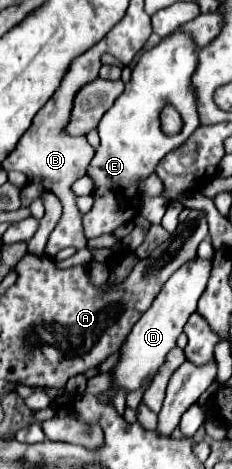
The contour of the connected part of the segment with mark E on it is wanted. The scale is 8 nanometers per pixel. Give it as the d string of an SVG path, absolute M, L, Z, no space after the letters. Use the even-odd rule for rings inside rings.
M175 30L155 48L143 52L139 62L135 64L131 80L125 84L123 94L115 100L111 110L105 112L97 126L101 146L97 148L87 168L87 174L95 180L95 206L83 216L83 228L87 232L87 238L111 234L121 224L131 222L139 214L141 206L141 196L137 196L137 180L153 174L157 162L171 150L179 148L199 128L197 92L191 84L197 64L197 44L187 30ZM163 102L173 104L183 116L183 130L173 138L161 132L159 112L163 108Z

